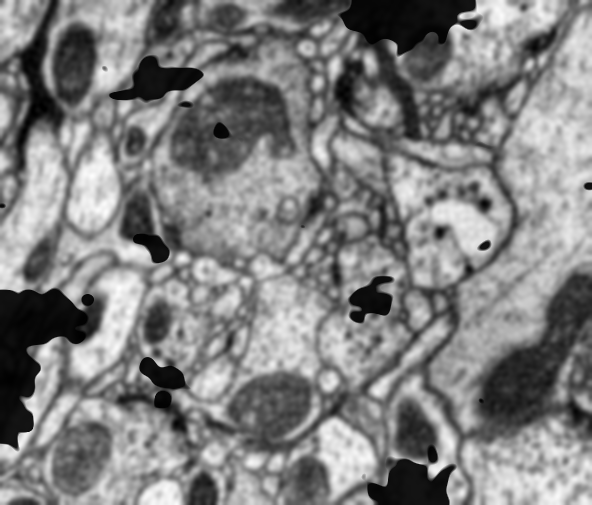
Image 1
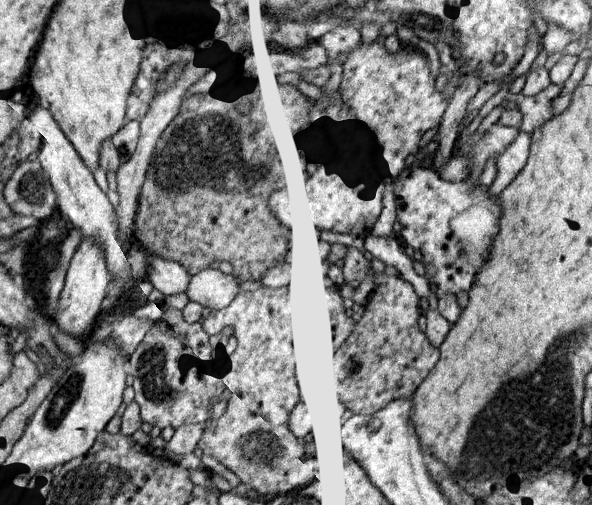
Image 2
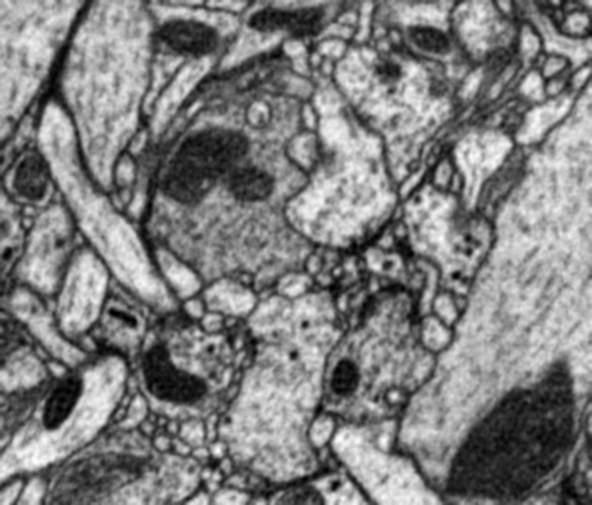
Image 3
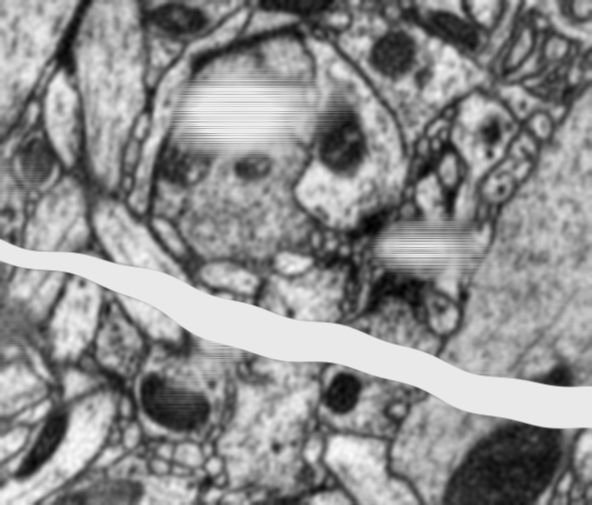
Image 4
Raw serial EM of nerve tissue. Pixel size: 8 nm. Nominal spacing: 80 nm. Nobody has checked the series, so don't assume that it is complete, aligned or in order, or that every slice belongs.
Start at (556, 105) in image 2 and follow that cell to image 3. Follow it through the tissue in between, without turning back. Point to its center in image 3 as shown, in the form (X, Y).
(535, 124)

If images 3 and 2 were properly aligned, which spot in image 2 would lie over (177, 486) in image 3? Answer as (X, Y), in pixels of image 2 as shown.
(171, 497)

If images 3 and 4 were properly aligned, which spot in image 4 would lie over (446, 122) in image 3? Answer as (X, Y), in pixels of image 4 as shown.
(451, 104)

